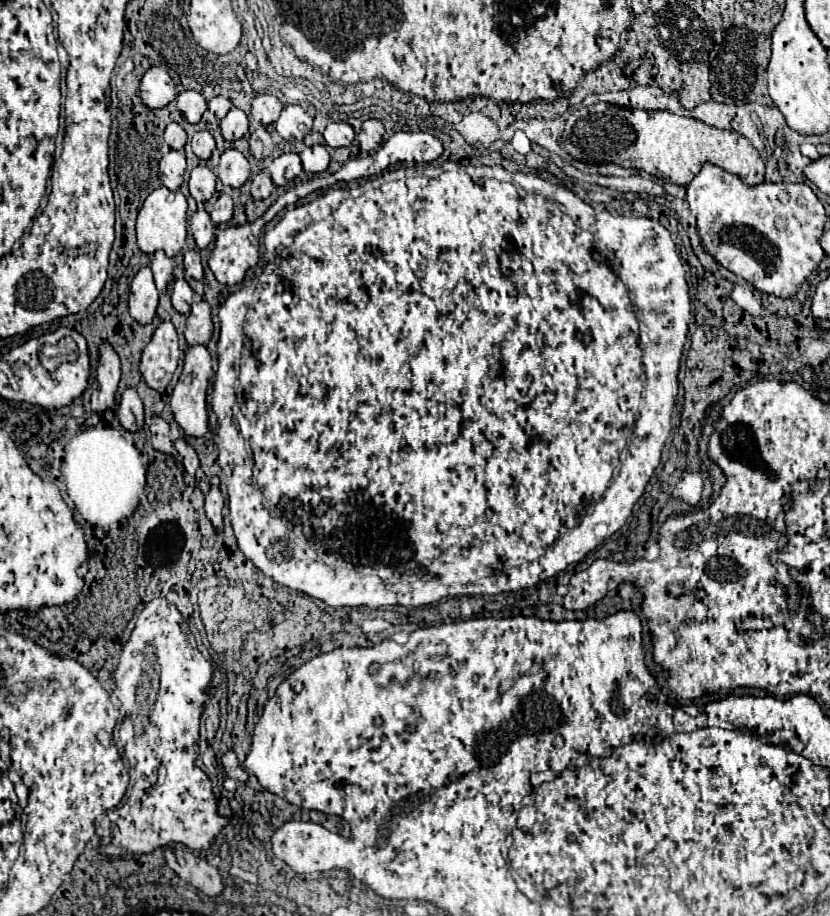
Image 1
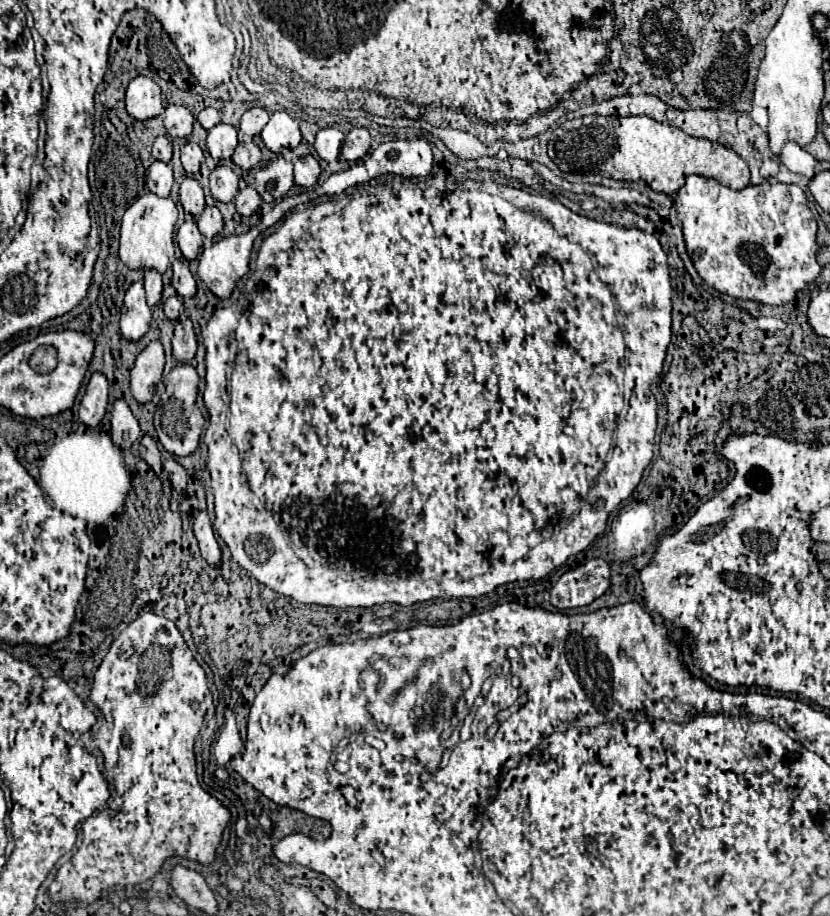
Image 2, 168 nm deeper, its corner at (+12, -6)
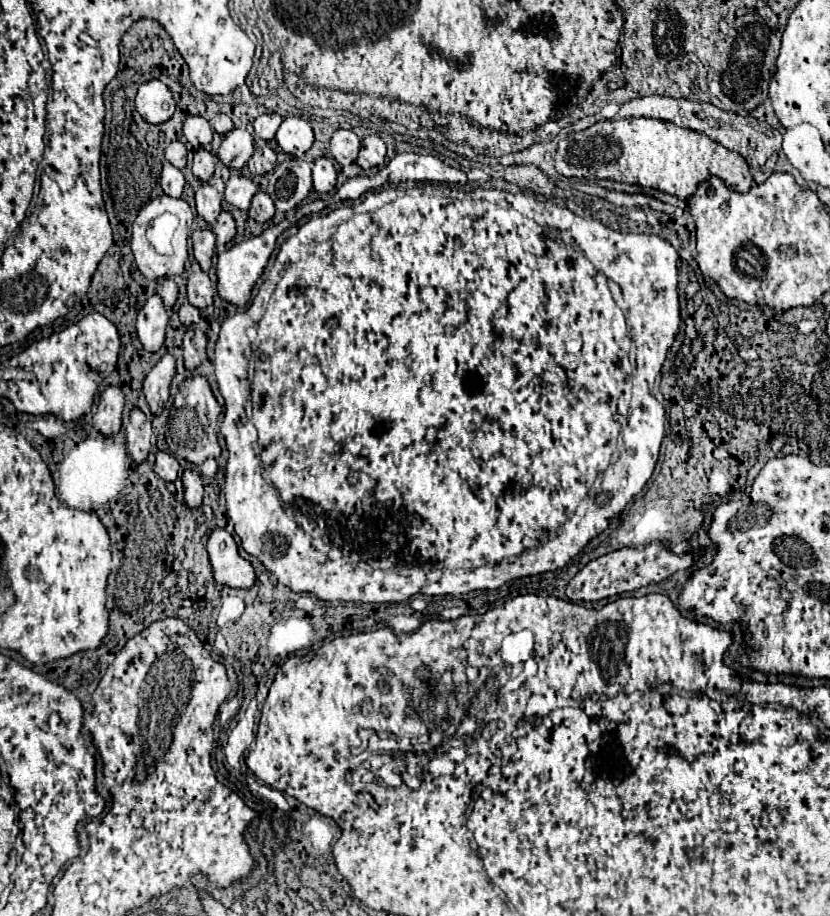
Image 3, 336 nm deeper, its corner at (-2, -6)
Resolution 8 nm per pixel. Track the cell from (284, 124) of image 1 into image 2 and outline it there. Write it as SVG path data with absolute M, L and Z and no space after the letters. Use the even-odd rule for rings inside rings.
M276 111L260 135L264 145L274 153L280 153L286 147L294 149L302 139L298 121L292 119L286 111Z

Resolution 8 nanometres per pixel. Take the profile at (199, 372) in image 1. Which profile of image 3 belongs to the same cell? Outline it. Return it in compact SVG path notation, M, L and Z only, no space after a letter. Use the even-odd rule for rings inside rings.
M196 375L196 377L184 379L178 395L174 397L168 427L166 427L166 441L168 441L170 453L194 465L200 465L208 457L218 457L220 455L220 445L216 437L218 417L220 417L220 405L212 395L212 389L206 377Z

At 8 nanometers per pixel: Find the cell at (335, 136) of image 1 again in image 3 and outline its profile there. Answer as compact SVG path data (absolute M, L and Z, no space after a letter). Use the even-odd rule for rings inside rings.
M338 129L330 139L330 153L340 165L354 163L358 149L360 149L360 139L352 129Z

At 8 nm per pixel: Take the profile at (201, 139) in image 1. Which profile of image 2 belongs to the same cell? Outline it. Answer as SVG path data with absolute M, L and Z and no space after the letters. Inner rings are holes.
M186 143L180 151L180 159L182 159L182 167L186 169L186 173L194 175L204 161L204 153L198 147L198 143Z

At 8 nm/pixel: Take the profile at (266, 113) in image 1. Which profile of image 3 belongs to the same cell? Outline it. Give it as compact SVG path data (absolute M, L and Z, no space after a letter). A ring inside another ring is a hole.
M264 113L254 121L254 133L264 141L272 141L280 123L282 123L282 117L278 113Z

